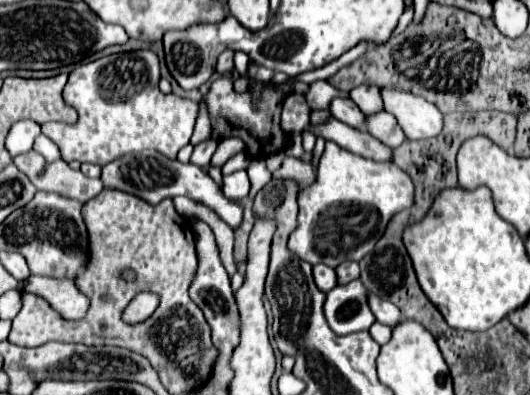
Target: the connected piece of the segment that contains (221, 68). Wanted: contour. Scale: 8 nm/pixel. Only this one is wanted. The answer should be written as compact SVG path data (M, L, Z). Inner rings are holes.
M224 50L224 54L220 54L218 58L218 66L216 66L216 72L220 76L230 76L230 72L234 70L234 52L232 50Z

